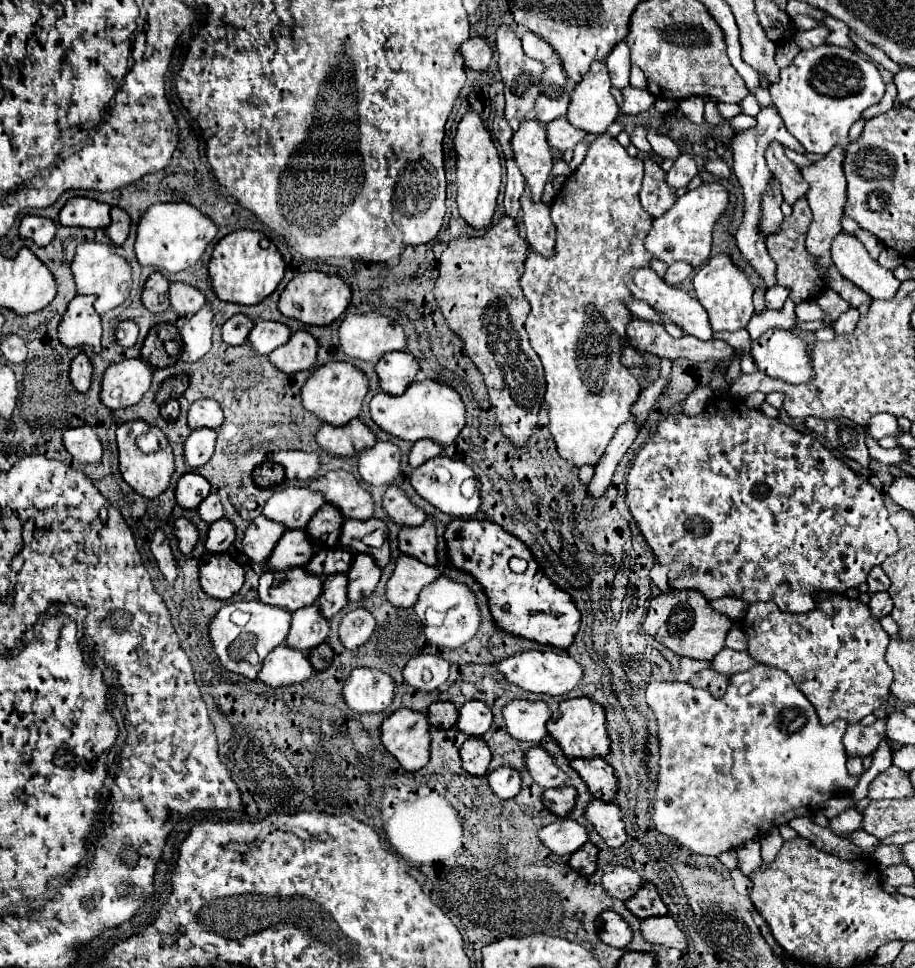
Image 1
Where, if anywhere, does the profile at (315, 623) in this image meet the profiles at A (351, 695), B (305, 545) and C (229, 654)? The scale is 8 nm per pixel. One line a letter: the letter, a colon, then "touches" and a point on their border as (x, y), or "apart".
A: apart
B: apart
C: touches (289, 628)

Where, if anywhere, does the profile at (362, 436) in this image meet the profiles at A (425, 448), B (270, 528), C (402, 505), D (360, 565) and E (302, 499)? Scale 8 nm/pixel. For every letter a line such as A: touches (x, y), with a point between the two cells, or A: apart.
A: apart
B: apart
C: apart
D: apart
E: apart

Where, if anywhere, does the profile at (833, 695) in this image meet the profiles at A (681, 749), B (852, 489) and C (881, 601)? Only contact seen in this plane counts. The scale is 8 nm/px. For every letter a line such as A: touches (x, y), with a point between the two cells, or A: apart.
A: touches (804, 695)
B: touches (797, 612)
C: touches (872, 612)

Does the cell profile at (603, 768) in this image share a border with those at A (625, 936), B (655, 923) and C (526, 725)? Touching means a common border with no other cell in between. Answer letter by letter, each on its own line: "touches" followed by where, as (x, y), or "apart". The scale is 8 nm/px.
A: apart
B: apart
C: apart

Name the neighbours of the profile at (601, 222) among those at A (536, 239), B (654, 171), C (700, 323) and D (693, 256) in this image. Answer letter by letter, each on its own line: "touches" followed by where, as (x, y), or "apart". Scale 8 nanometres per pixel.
A: touches (555, 236)
B: touches (639, 192)
C: touches (628, 273)
D: touches (645, 240)

